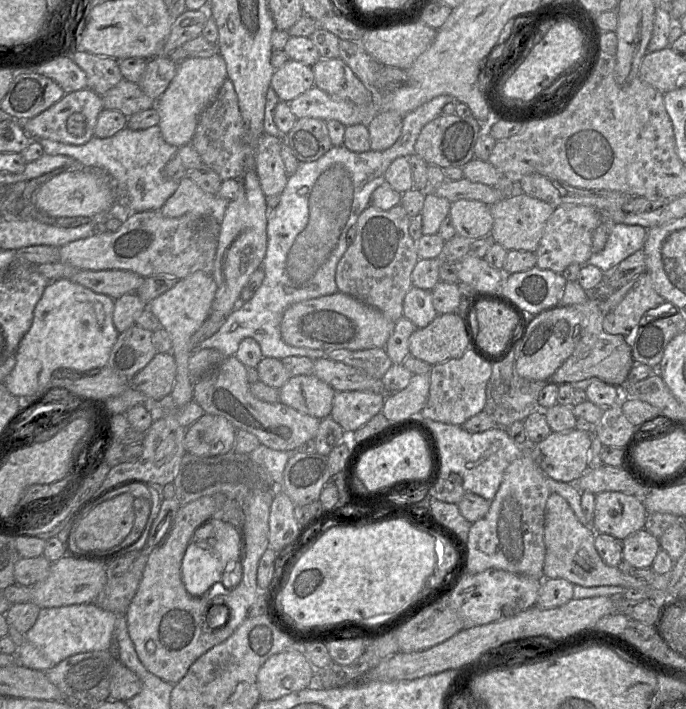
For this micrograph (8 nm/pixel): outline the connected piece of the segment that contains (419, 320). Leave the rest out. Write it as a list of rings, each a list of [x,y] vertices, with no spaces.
[[[412,286],[403,301],[403,317],[410,320],[417,328],[423,328],[437,315],[431,291]]]

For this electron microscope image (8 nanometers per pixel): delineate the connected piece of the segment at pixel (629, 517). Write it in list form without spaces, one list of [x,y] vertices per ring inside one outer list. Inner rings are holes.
[[[605,491],[595,495],[592,529],[623,540],[644,529],[648,511],[642,497],[619,491]]]

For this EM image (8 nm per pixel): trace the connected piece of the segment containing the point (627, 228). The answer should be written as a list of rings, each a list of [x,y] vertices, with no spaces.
[[[614,224],[604,248],[593,252],[586,264],[597,266],[604,273],[610,272],[622,260],[643,248],[647,233],[648,229],[640,225]]]

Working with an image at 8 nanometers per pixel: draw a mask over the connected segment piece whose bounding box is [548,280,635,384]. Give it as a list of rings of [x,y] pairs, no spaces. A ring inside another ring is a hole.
[[[577,280],[567,281],[563,290],[561,305],[580,307],[583,312],[583,331],[572,354],[551,375],[548,382],[569,384],[601,377],[613,383],[622,383],[630,377],[635,364],[633,342],[623,335],[610,334],[603,328],[601,299],[592,296]]]

